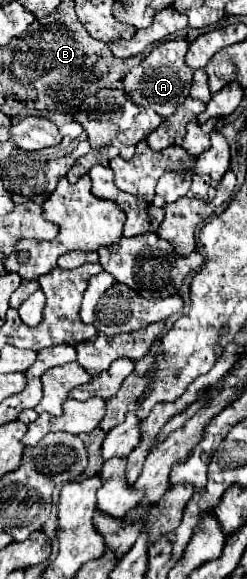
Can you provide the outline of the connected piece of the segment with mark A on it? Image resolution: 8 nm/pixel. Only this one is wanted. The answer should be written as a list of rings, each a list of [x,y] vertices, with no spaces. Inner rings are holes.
[[[177,37],[171,41],[159,43],[137,67],[133,67],[125,79],[123,79],[123,89],[131,95],[133,103],[153,109],[159,113],[163,119],[175,113],[175,109],[183,103],[183,99],[189,95],[191,89],[191,79],[193,79],[193,69],[185,65],[185,53],[187,53],[187,39]]]

